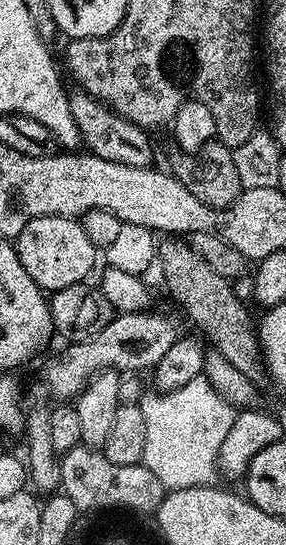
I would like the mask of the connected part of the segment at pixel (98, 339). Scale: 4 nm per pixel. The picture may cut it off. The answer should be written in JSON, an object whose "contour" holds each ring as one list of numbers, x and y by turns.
{"contour":[[153,309,132,312,131,314,115,313,110,323,105,324,100,329,98,335,88,342,71,342,66,346,67,350,59,358,50,358,46,362,46,367,42,370,42,382,47,390,57,401,66,402,75,399,83,389,90,383,90,379,102,370,147,370,153,371,155,366,160,364,160,360,167,355,168,348,180,337,178,326,166,314,154,314]]}

